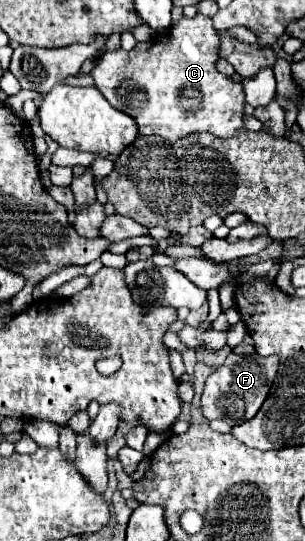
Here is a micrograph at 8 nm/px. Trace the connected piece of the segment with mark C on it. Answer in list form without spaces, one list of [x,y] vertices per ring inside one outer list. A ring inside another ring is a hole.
[[[182,17],[172,23],[168,29],[168,37],[152,39],[138,43],[132,51],[116,49],[106,51],[96,61],[96,67],[90,71],[96,87],[108,99],[108,103],[124,113],[128,113],[136,123],[140,135],[158,135],[168,141],[178,141],[196,131],[208,131],[216,137],[232,137],[236,135],[244,123],[244,91],[240,83],[234,83],[230,77],[222,75],[216,69],[218,61],[218,35],[210,17]]]

